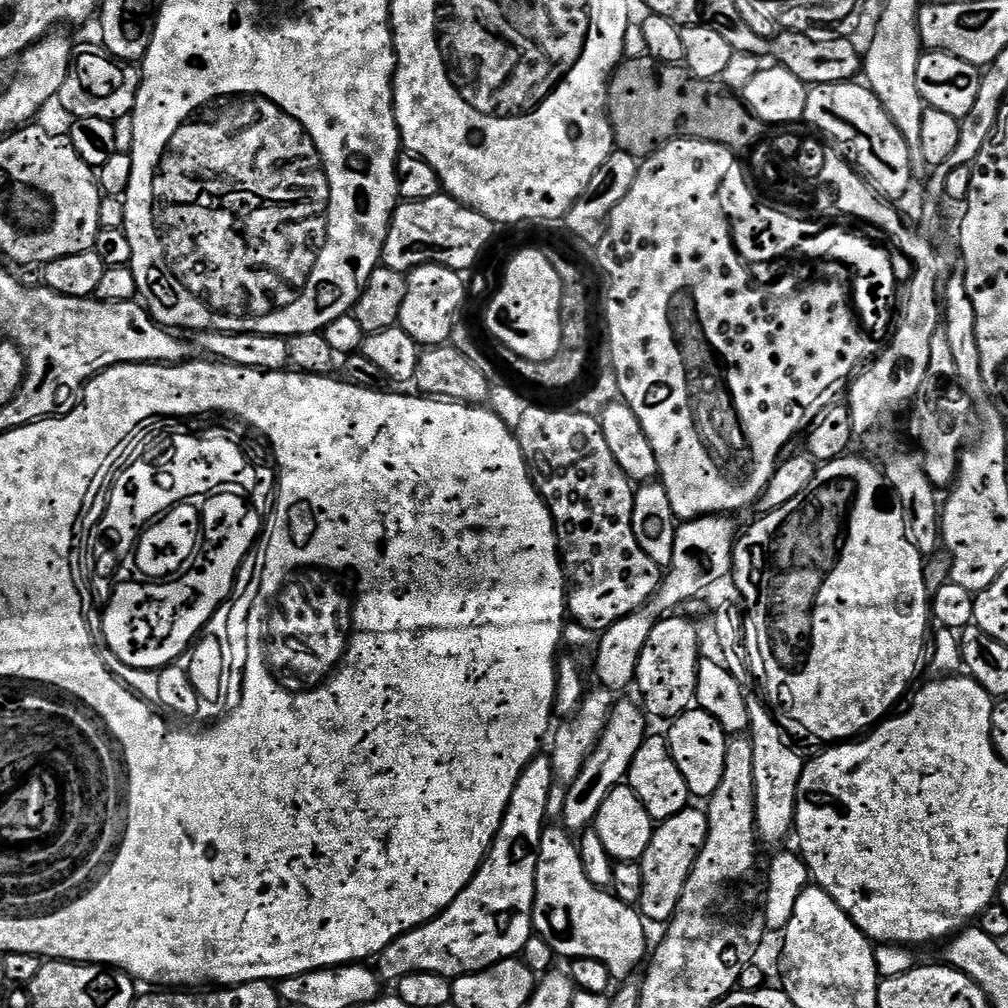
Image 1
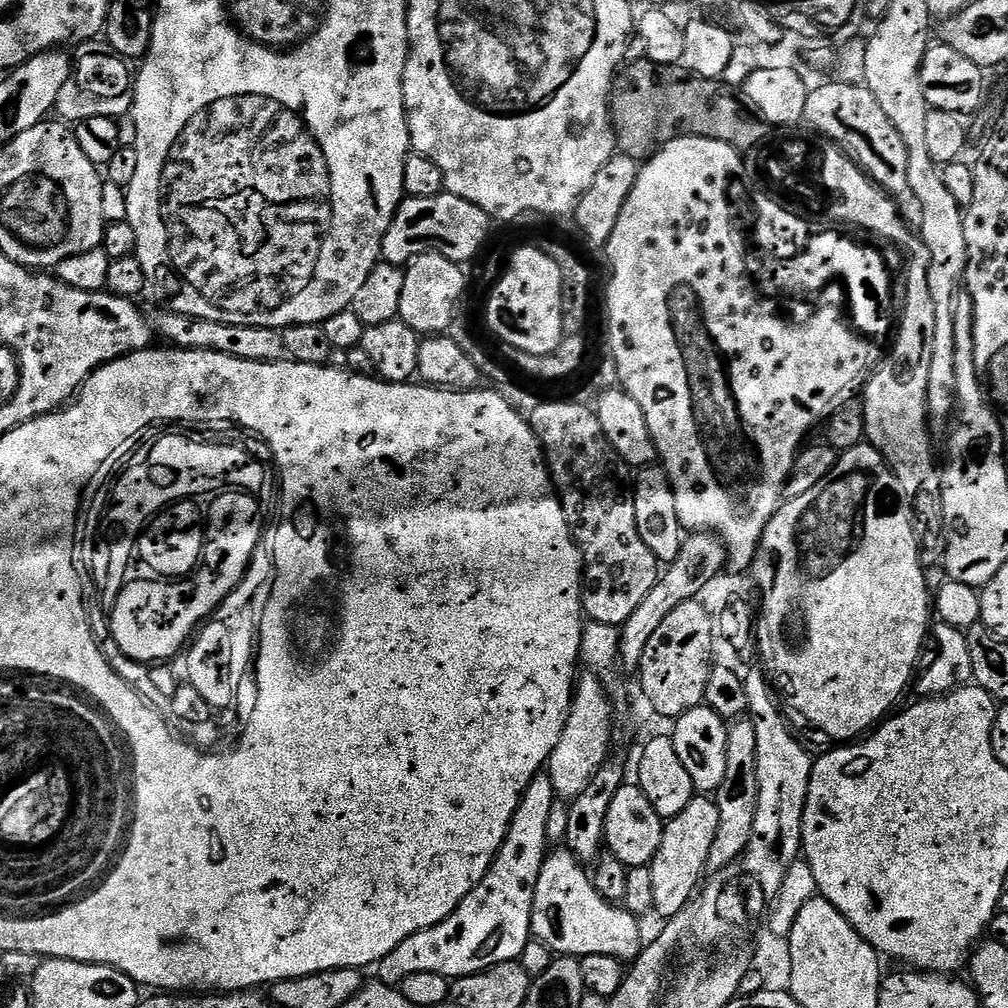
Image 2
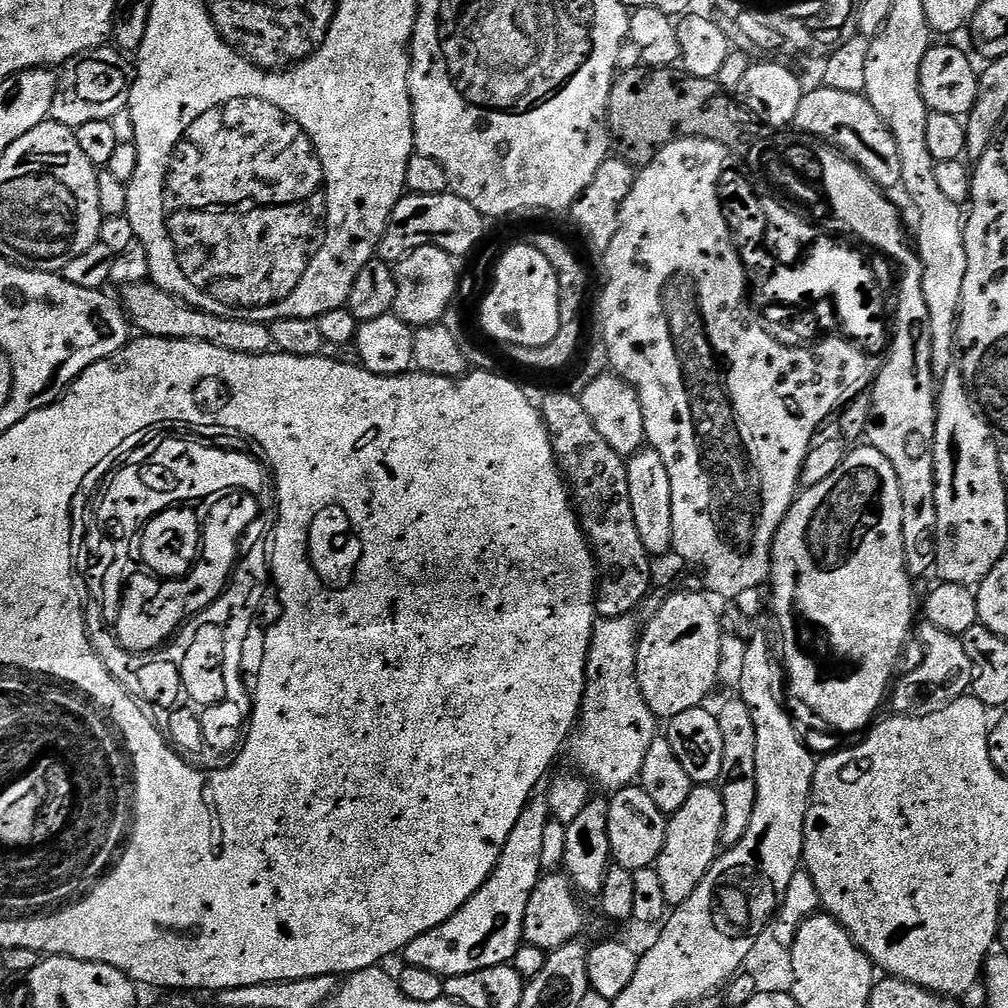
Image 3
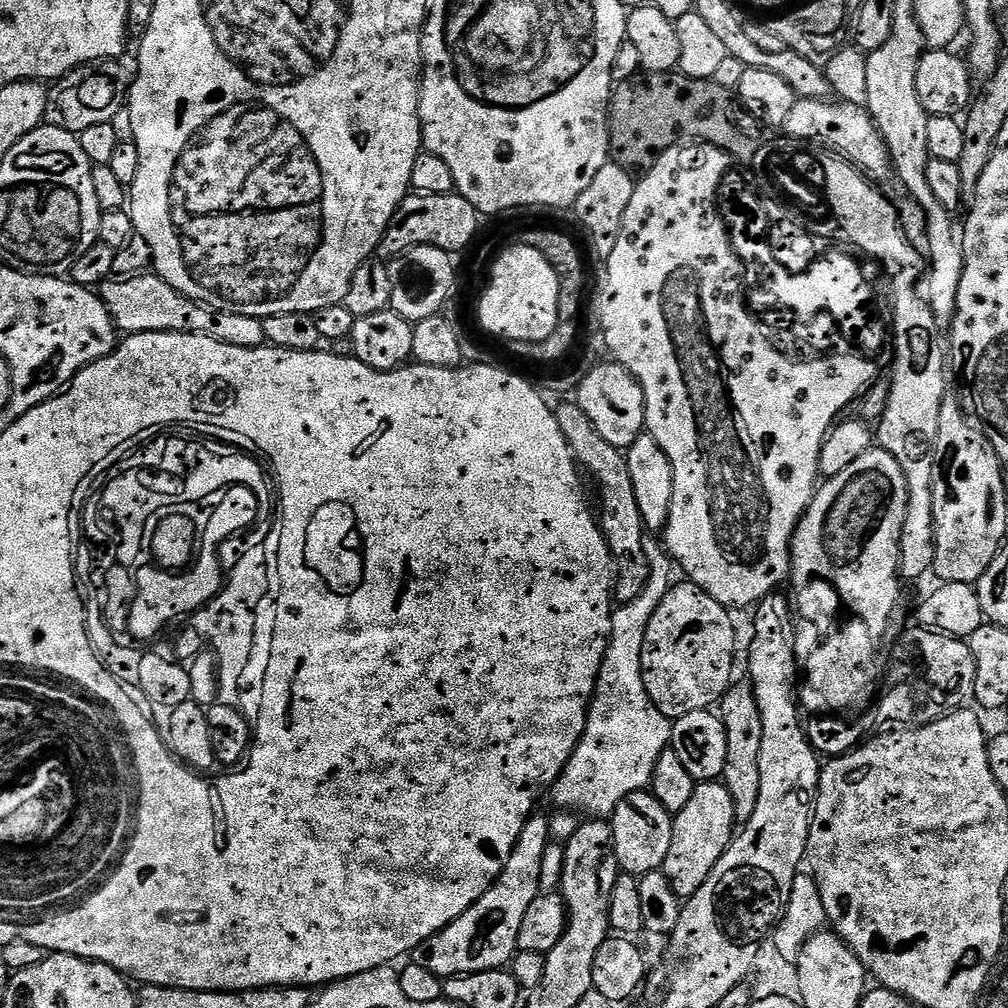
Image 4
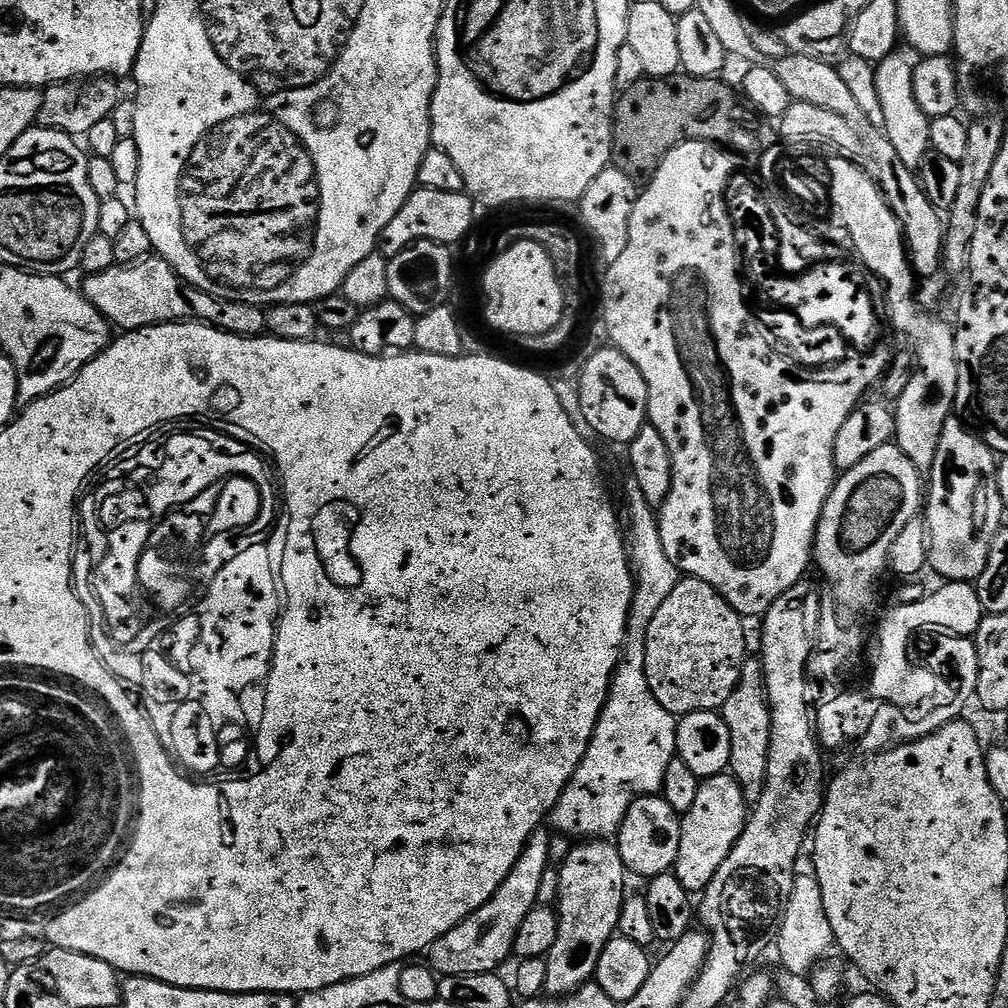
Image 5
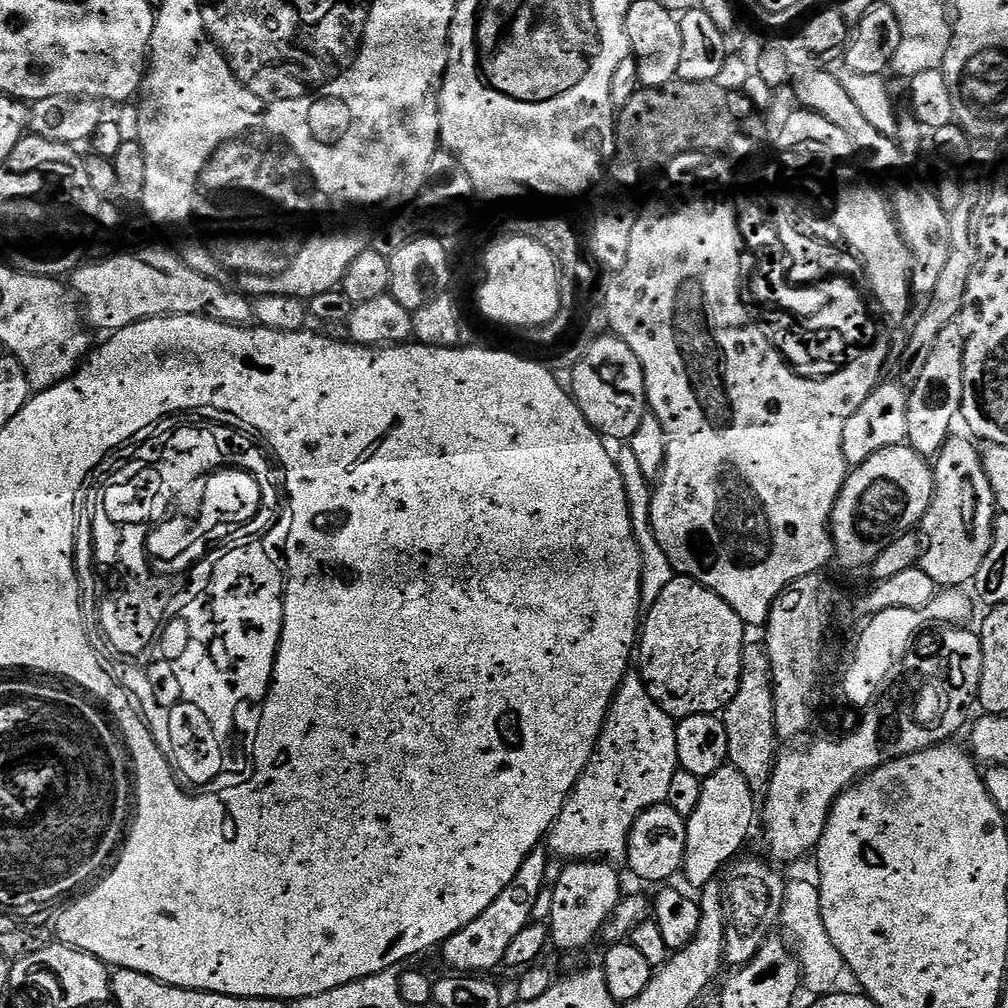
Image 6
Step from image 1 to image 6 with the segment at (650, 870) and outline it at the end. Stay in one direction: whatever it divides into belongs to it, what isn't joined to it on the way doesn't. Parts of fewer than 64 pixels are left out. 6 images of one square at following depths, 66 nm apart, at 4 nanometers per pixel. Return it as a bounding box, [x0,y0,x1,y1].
[684,766,758,890]

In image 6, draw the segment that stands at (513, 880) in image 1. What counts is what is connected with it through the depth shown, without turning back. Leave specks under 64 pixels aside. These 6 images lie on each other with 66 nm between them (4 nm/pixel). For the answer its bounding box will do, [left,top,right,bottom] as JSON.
[442,847,549,974]

